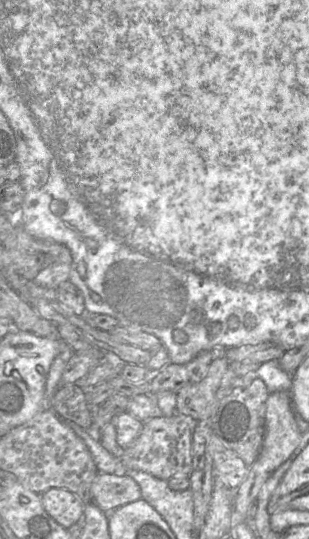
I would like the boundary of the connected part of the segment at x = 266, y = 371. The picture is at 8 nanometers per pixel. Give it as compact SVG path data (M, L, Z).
M270 360L262 363L256 370L251 371L243 377L235 379L235 386L246 387L256 378L264 381L270 393L277 391L289 391L292 386L293 374L284 371L279 360Z

